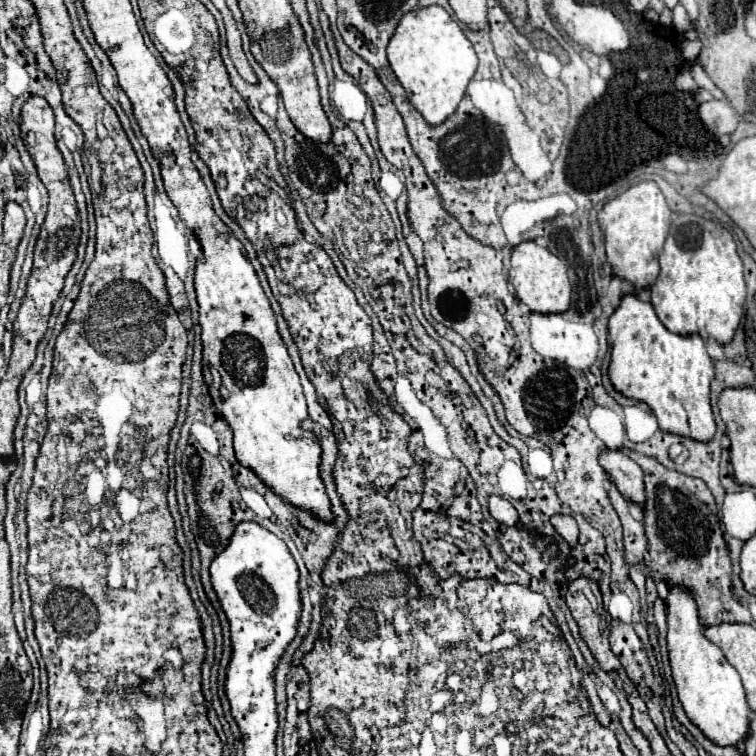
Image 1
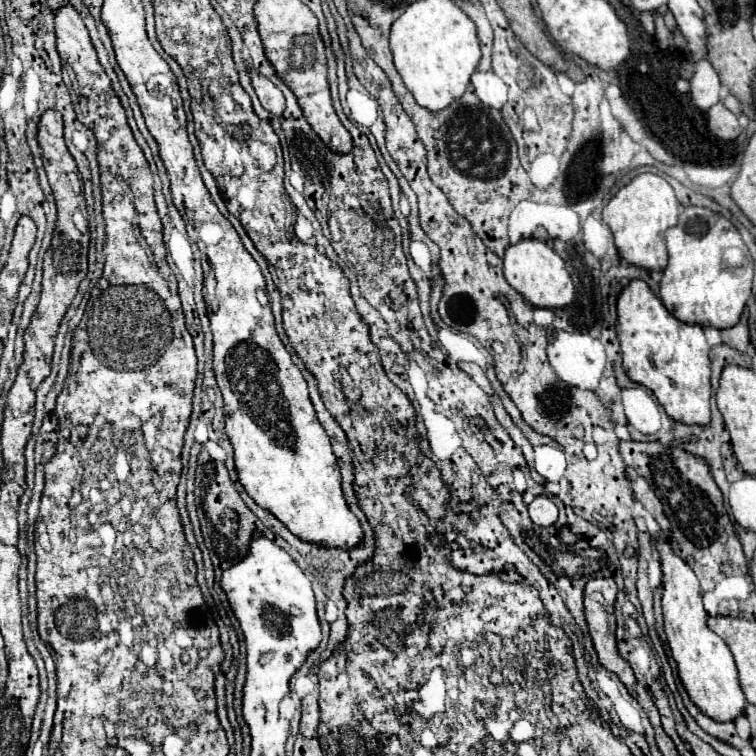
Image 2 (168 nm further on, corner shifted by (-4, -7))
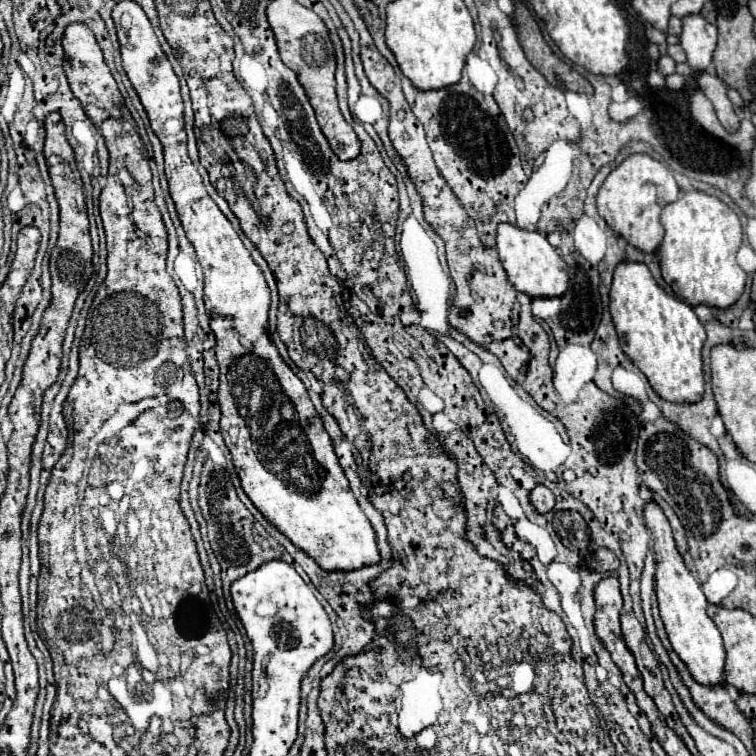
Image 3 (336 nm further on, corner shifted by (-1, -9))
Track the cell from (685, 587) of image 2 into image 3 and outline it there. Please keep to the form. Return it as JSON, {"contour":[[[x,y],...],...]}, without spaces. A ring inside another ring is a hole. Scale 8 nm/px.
{"contour":[[[655,501],[645,503],[643,521],[653,537],[653,551],[657,559],[655,593],[659,599],[659,611],[661,611],[661,619],[665,623],[669,641],[673,649],[677,651],[677,655],[685,661],[685,665],[689,665],[689,671],[693,673],[693,677],[697,677],[697,681],[701,681],[703,685],[715,685],[717,681],[723,681],[725,649],[723,649],[723,639],[721,639],[719,629],[705,613],[707,599],[701,591],[701,585],[693,577],[693,573],[687,569],[681,553],[677,551],[671,525],[663,509]]]}

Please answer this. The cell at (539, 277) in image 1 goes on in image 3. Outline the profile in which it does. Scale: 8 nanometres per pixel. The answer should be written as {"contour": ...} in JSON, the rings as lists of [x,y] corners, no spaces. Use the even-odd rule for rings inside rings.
{"contour":[[[511,223],[497,225],[497,251],[499,261],[505,267],[509,281],[515,289],[529,297],[561,297],[567,291],[567,265],[559,251],[549,245],[547,235],[539,231],[527,231]]]}

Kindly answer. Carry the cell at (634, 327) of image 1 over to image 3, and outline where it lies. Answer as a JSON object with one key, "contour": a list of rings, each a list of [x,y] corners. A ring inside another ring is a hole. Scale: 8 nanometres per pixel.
{"contour":[[[621,261],[615,267],[609,311],[621,349],[645,373],[659,397],[667,401],[697,401],[697,397],[703,397],[701,347],[705,327],[689,303],[657,285],[645,263]]]}

